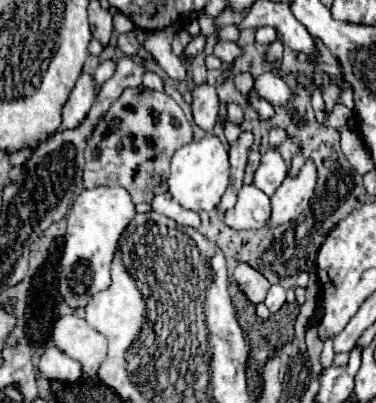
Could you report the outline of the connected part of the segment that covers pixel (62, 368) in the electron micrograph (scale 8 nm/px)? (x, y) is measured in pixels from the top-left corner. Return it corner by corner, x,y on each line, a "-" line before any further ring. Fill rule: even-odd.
50,344
44,350
44,354
40,358
40,364
38,364
38,370
48,380
74,382
74,380
78,380
82,376
82,364
78,364
78,360
66,356
58,348
54,348
54,344

